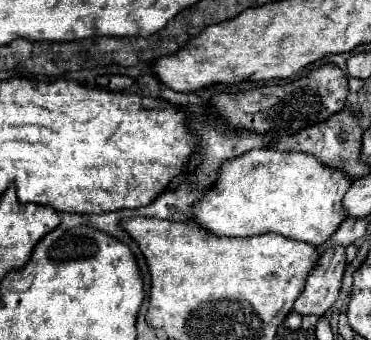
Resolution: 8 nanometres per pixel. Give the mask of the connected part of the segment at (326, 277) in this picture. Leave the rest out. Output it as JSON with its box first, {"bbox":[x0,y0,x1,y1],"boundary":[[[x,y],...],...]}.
{"bbox":[293,245,345,315],"boundary":[[[335,245],[319,257],[315,269],[307,275],[305,289],[297,297],[293,311],[299,315],[323,315],[335,303],[345,271],[345,247]]]}

